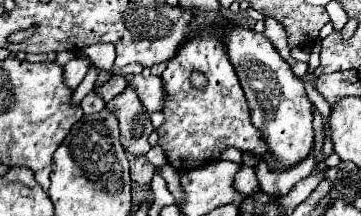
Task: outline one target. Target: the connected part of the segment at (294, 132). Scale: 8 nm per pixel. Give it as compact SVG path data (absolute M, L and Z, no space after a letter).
M225 19L221 39L239 77L239 83L247 95L253 125L263 133L263 139L277 159L277 165L281 169L293 167L295 163L305 159L305 155L309 155L313 147L313 111L311 101L307 99L307 93L303 89L303 81L295 77L291 65L281 59L281 55L263 33L255 33L253 29L247 29L237 21Z

